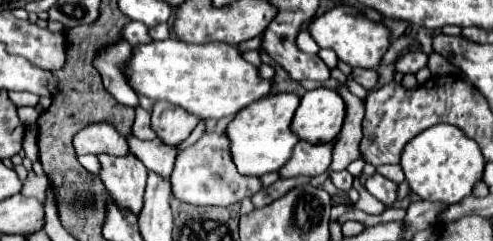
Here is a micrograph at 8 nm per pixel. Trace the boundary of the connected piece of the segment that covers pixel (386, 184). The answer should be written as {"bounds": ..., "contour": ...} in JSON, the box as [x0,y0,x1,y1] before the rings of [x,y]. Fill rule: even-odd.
{"bounds":[365,174,397,206],"contour":[[[373,174],[367,178],[365,188],[369,190],[369,194],[373,194],[379,202],[383,202],[385,206],[391,206],[397,200],[397,184],[381,174]]]}

